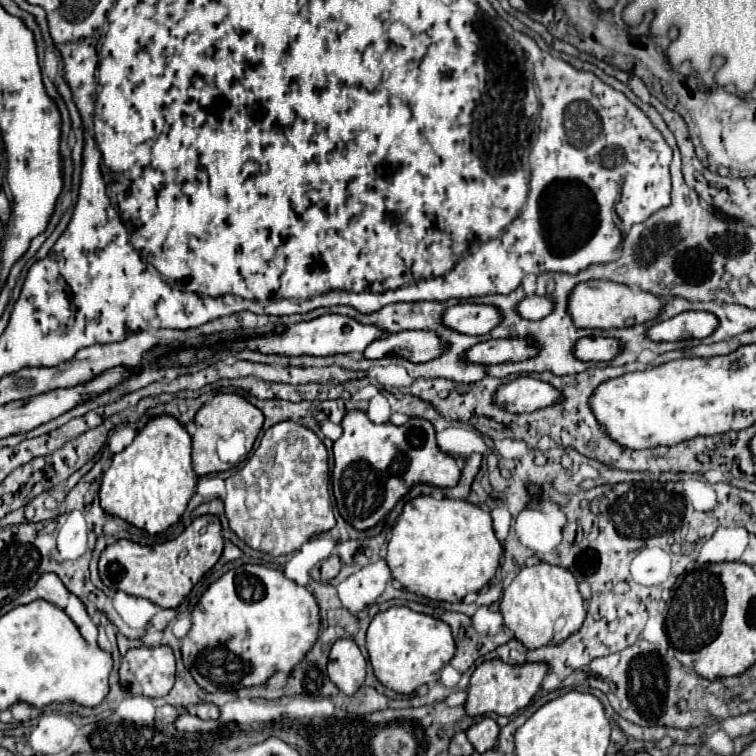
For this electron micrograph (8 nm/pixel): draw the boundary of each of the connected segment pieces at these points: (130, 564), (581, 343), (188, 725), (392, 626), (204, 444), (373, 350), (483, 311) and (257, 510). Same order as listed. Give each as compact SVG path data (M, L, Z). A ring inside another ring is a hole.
M212 514L198 516L188 528L174 540L144 546L134 540L116 540L106 546L100 554L100 578L112 590L124 590L132 596L142 596L162 608L176 608L190 594L194 584L218 562L222 554L222 528L220 520ZM186 550L188 554L180 558L178 554Z
M582 338L576 344L576 358L592 362L610 362L622 352L618 338Z
M182 714L174 722L176 730L182 730L182 732L210 732L216 728L216 724L218 722L204 722L194 714Z
M394 606L378 612L366 632L366 650L376 678L390 690L412 694L422 684L436 682L440 668L454 656L454 638L446 622L414 612L406 606Z
M216 394L208 404L204 404L198 410L198 414L194 418L194 424L196 424L196 432L192 436L192 462L194 462L196 474L204 476L204 474L222 472L222 470L230 468L230 464L222 462L218 458L218 454L216 454L216 442L218 442L218 438L228 436L234 430L240 430L240 432L246 434L246 450L250 450L252 444L254 444L254 440L256 440L256 436L262 430L264 414L254 404L250 404L244 396L240 396L240 394Z
M396 332L374 340L364 356L382 358L396 354L410 362L428 362L438 358L446 348L448 344L444 344L436 332Z
M460 302L450 306L444 312L444 324L462 332L462 334L488 334L496 324L500 324L500 308L492 308L492 304L474 304L474 302Z
M284 420L268 428L250 458L226 478L228 524L254 550L272 556L290 554L304 540L334 528L328 484L328 452L322 440L310 428Z

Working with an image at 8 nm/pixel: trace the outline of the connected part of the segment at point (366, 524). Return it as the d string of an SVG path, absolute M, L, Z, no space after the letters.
M360 410L348 412L342 422L342 436L334 442L334 470L332 470L332 486L334 486L334 498L340 516L352 524L358 530L372 528L376 522L384 518L386 512L394 508L394 504L418 482L428 482L432 486L450 488L456 486L460 478L460 468L456 460L448 454L444 454L436 444L436 432L434 426L424 418L410 418L402 426L394 426L392 422L374 424L368 420L368 416Z

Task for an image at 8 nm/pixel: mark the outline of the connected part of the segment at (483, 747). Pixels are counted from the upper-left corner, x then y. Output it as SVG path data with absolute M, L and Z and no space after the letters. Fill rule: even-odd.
M482 718L480 722L472 724L468 730L466 730L466 736L468 740L472 742L474 750L478 752L486 752L490 748L496 748L496 742L498 742L498 724L492 720L492 718Z

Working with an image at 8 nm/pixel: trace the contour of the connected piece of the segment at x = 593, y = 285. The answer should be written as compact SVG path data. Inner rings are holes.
M588 280L578 284L568 304L568 312L578 328L602 328L602 330L650 322L660 316L662 308L664 300L652 296L652 292L644 292L640 288L628 288L624 284L616 284L610 280Z

